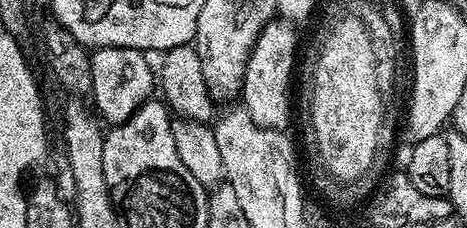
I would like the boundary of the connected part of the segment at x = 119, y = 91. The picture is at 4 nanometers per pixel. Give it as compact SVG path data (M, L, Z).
M99 48L90 55L92 107L106 125L127 122L127 118L131 118L131 114L135 114L135 110L154 95L155 68L149 65L149 60L146 53L134 48Z

